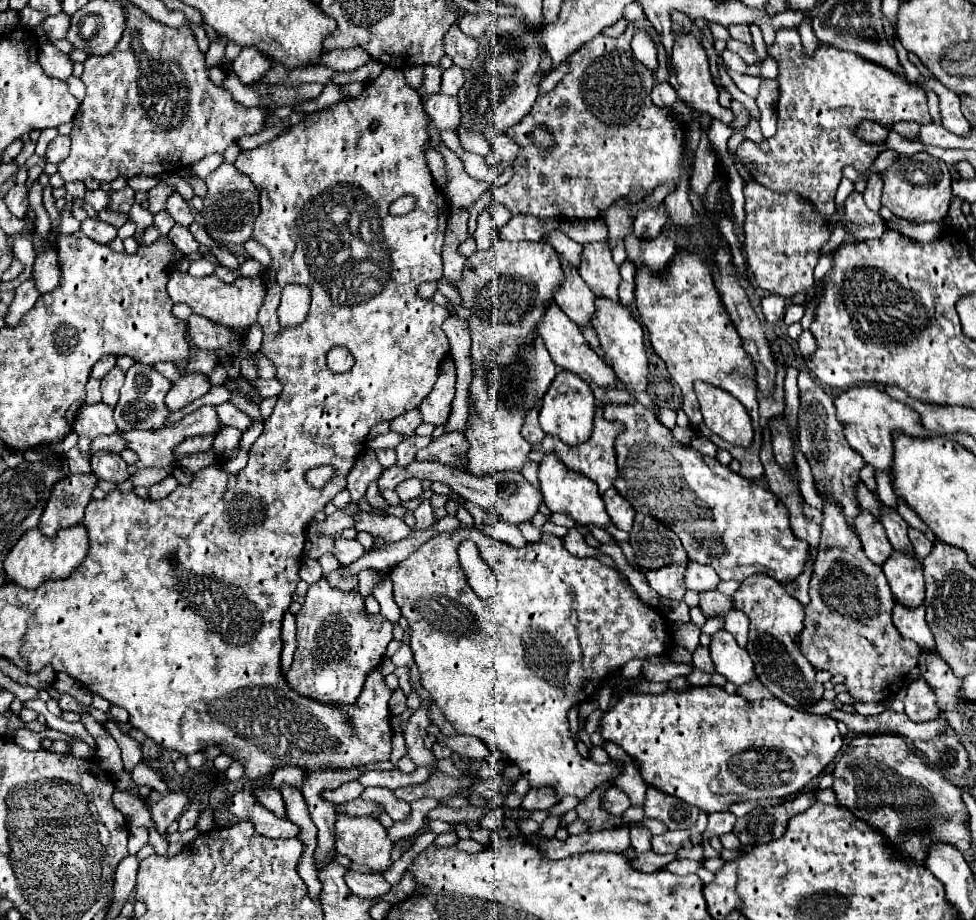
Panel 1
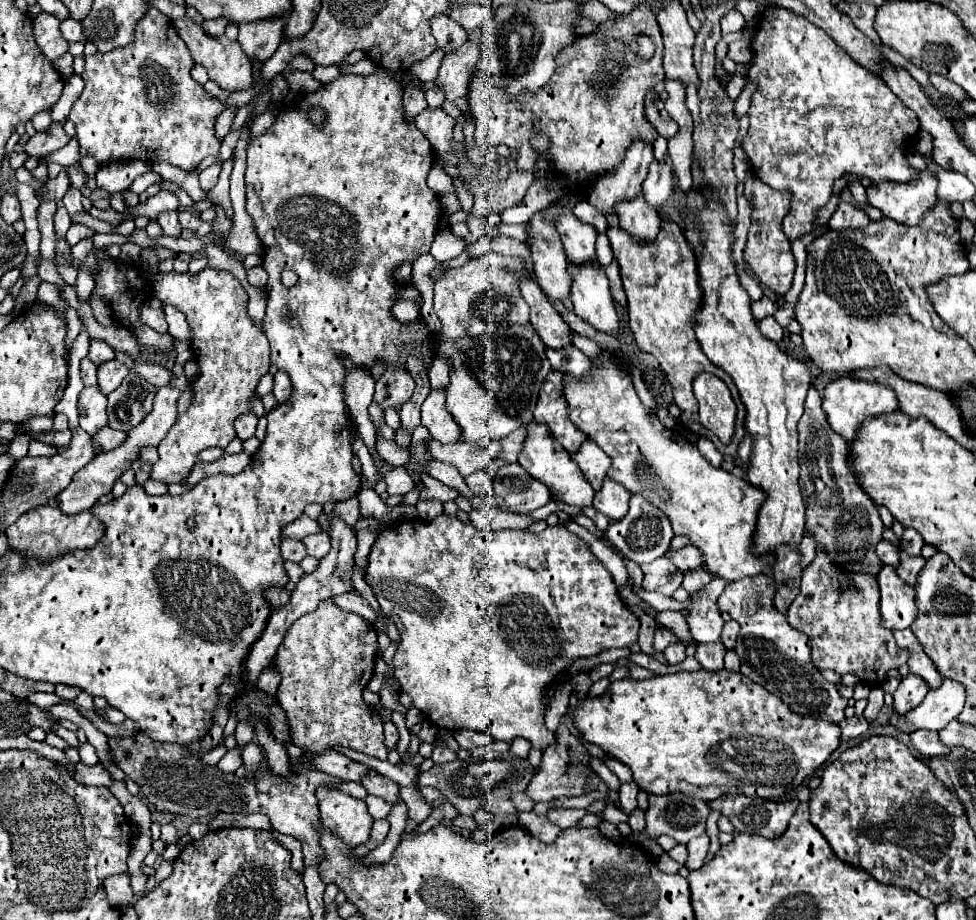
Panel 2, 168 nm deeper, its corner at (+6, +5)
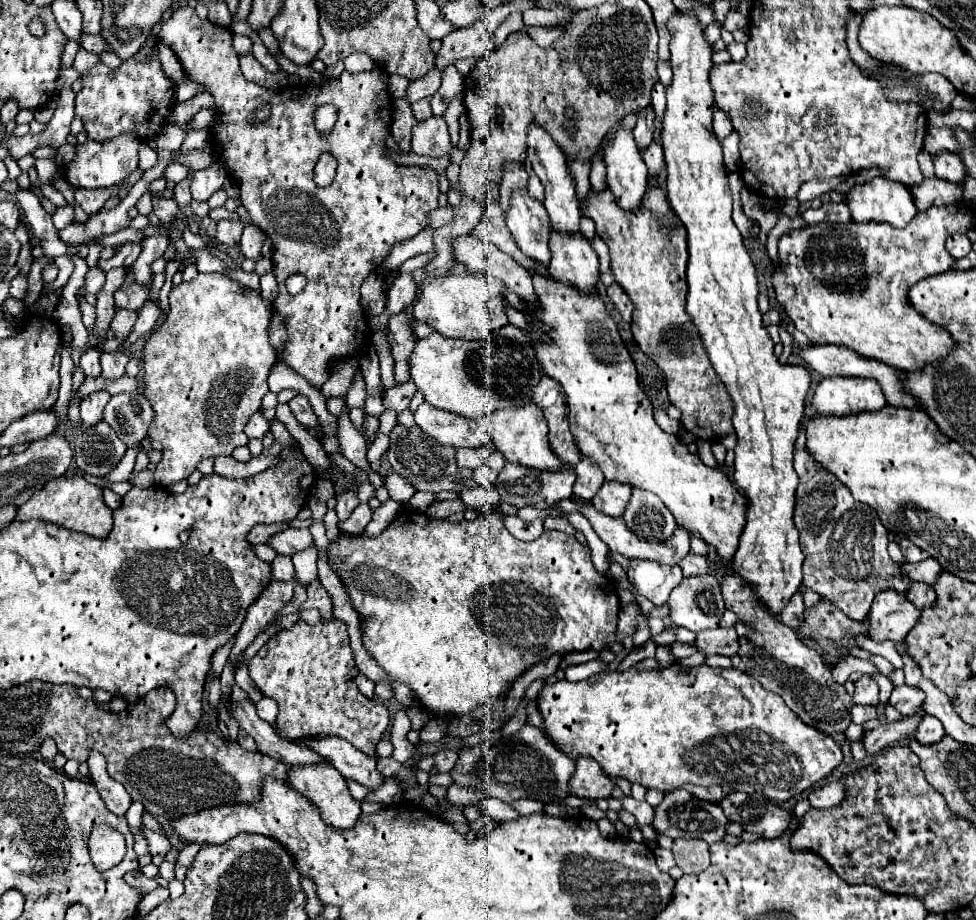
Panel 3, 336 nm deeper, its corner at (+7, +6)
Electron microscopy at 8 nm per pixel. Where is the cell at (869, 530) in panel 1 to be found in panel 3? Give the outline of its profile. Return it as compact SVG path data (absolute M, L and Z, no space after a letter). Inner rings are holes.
M926 558L924 562L918 562L918 564L904 562L904 564L900 564L900 570L902 570L910 580L926 582L926 584L932 586L932 582L936 580L936 574L940 574L942 566L936 562L936 558Z

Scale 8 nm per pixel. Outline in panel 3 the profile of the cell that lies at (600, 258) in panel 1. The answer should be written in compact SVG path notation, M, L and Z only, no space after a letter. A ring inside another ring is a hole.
M532 124L528 130L528 160L532 164L532 170L536 172L536 176L544 184L544 190L546 190L544 208L548 210L548 216L552 220L552 228L560 230L562 234L582 236L582 232L580 232L580 210L578 210L578 200L574 194L574 182L568 176L568 162L566 162L562 150L556 148L556 142L552 140L552 136L536 124Z

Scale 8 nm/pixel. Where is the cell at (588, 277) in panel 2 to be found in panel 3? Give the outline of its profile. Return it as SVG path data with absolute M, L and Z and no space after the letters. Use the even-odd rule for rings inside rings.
M552 230L550 250L552 262L548 270L558 282L576 286L576 290L584 294L596 290L596 284L600 280L600 262L598 254L592 250L586 238Z

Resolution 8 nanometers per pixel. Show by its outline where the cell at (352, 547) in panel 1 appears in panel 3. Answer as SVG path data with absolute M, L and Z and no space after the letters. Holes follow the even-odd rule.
M288 528L284 532L280 532L276 538L272 538L270 546L284 556L294 556L294 552L306 550L314 544L312 534L308 528Z

